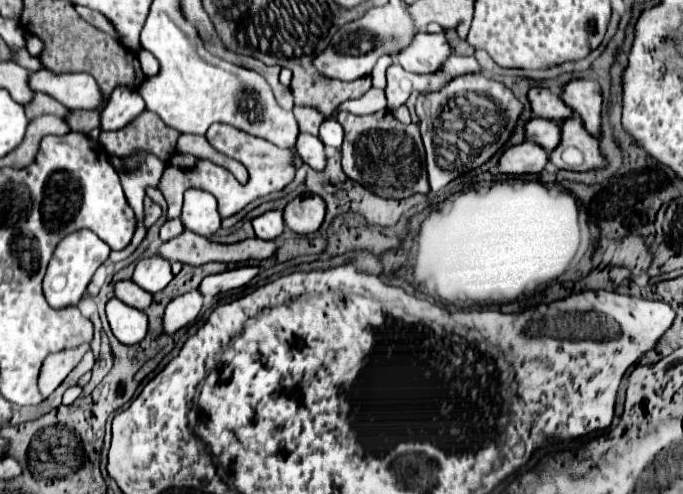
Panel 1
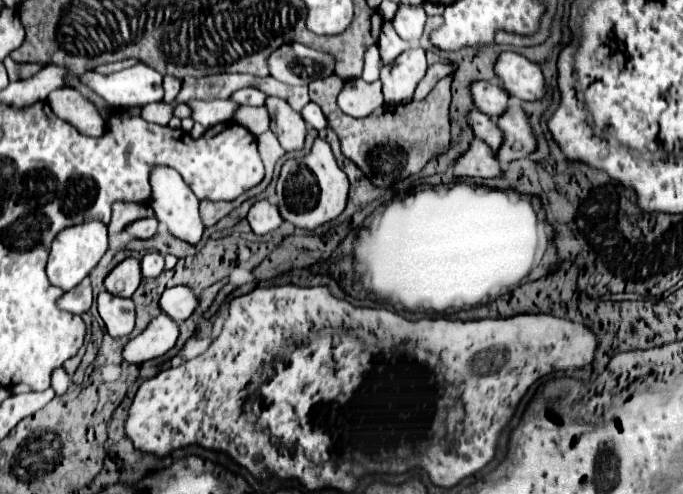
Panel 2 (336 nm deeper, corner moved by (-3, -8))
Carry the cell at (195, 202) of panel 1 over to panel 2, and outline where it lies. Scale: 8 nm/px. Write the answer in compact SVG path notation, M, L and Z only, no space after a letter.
M158 166L156 170L152 170L152 198L150 198L150 206L156 212L156 218L160 224L164 224L174 236L178 236L180 240L188 242L188 244L198 244L202 234L204 234L204 222L200 218L198 212L198 204L200 200L192 194L190 186L184 182L184 178L166 166Z

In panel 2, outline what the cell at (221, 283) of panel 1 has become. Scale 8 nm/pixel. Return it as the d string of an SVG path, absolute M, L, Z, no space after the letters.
M174 286L168 288L160 298L160 308L168 316L172 316L176 322L182 322L190 318L200 304L200 294L194 290L188 290L188 286Z

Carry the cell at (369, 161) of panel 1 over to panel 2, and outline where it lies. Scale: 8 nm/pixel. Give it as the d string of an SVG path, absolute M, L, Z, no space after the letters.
M452 64L430 66L424 80L418 84L414 92L414 100L418 102L408 102L408 104L398 104L398 106L386 104L378 108L374 114L370 114L368 118L352 118L338 108L336 96L340 94L344 80L336 76L310 82L310 100L322 108L328 120L328 126L338 134L340 144L342 144L342 154L348 160L352 160L376 188L388 190L392 184L412 174L418 174L432 158L448 150L450 146L450 102L452 102L452 92L450 92L452 78L448 74L452 70L454 70Z

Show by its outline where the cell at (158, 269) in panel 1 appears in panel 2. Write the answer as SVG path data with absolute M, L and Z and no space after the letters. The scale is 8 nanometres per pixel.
M150 252L142 258L142 276L156 278L164 270L164 256L160 252Z

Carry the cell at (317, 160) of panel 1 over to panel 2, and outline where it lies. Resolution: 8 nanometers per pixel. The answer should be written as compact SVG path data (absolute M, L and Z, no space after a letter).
M270 96L266 100L270 112L270 128L286 152L302 152L306 140L306 122L294 112L288 102Z

